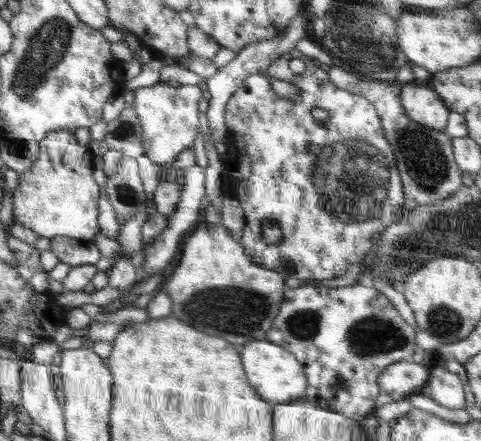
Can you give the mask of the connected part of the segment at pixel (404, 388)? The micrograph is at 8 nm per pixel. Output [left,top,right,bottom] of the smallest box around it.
[377,361,430,399]

